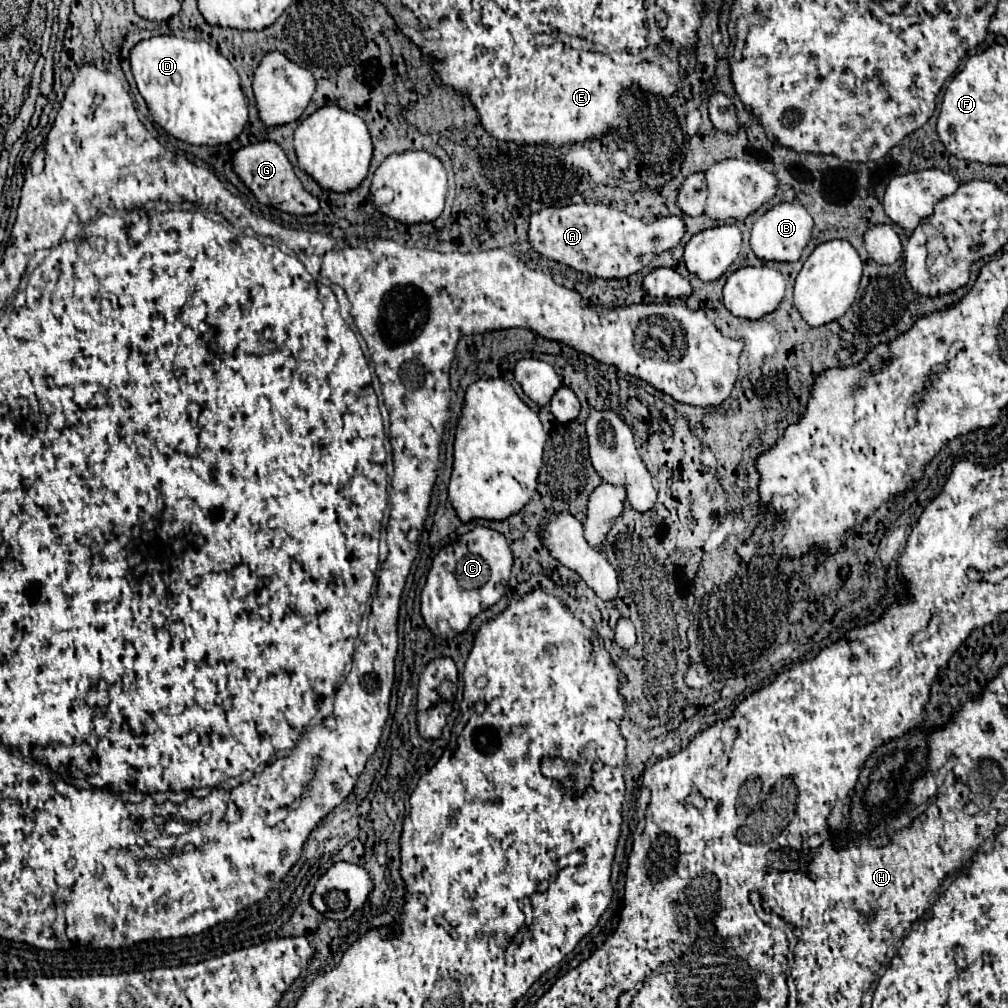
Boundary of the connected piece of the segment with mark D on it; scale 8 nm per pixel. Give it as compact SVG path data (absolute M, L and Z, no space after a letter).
M154 36L138 42L130 52L132 74L136 78L138 90L148 104L148 110L170 136L188 142L188 144L204 144L204 146L220 146L236 140L244 126L248 124L248 100L240 86L240 76L234 66L206 40L186 40L176 36Z

